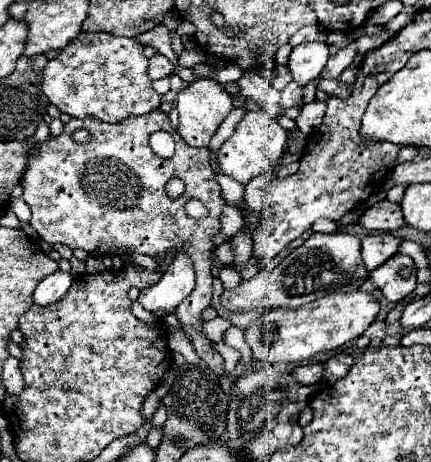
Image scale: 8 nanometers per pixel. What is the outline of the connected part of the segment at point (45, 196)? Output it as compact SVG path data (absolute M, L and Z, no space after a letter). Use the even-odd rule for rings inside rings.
M159 108L145 114L145 116L131 116L119 124L107 124L95 118L71 118L63 132L57 138L51 138L41 144L39 150L29 152L29 164L27 170L23 172L23 200L31 208L31 226L37 230L37 234L49 242L49 244L65 244L69 248L83 248L89 254L101 256L101 254L115 254L115 250L129 250L129 252L141 252L147 256L165 256L167 250L177 250L177 252L187 252L195 264L195 274L197 274L197 286L187 296L175 310L175 316L183 324L185 334L189 336L195 352L209 364L209 368L223 376L223 356L213 350L211 340L203 336L203 310L209 308L211 304L211 262L209 262L209 252L213 248L211 238L215 232L221 230L221 210L225 200L221 198L221 188L217 184L217 176L211 170L209 164L209 150L207 148L193 148L183 142L183 138L177 134L177 130L171 126L169 118L165 112ZM75 130L87 130L89 132L89 142L79 144L73 140ZM157 130L165 130L173 136L175 140L175 154L173 158L159 158L151 146L149 146L149 136ZM171 178L179 178L185 182L185 192L177 198L171 200L165 192L165 184ZM189 200L199 200L207 208L207 216L195 220L185 212L185 204Z

